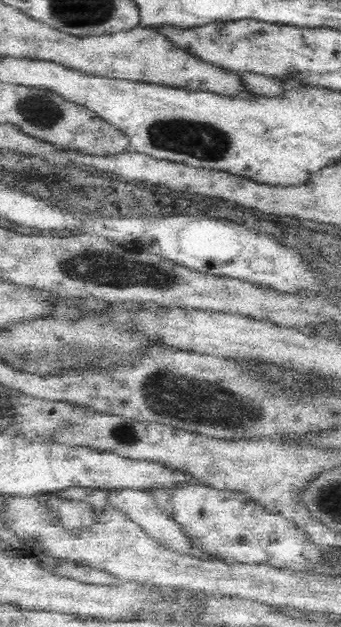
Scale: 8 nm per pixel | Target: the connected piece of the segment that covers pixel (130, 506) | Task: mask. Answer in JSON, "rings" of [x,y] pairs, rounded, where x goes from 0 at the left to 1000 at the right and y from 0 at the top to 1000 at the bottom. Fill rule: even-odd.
{"rings":[[[343,780],[314,783],[326,809],[370,821],[372,828],[416,839],[437,853],[501,869],[525,882],[560,882],[584,890],[642,892],[572,876],[531,837],[493,823],[449,788],[413,781]]]}

